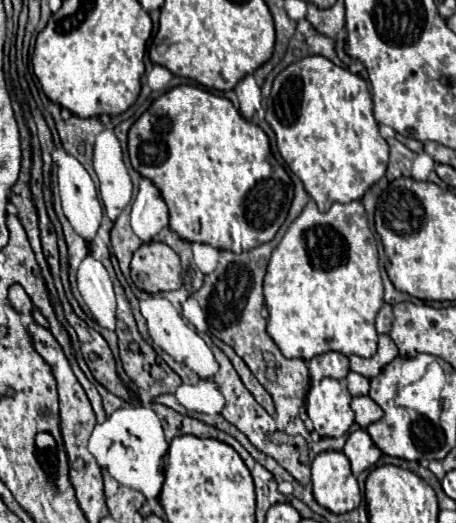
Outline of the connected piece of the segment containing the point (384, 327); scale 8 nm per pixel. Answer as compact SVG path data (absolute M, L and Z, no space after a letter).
M384 304L382 310L378 312L378 318L376 318L376 330L378 330L378 334L388 334L390 328L392 328L392 320L394 320L392 306Z

